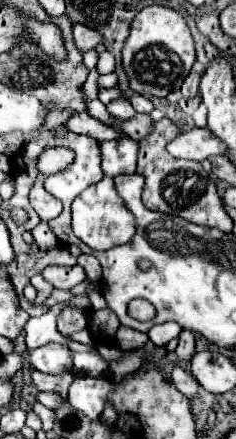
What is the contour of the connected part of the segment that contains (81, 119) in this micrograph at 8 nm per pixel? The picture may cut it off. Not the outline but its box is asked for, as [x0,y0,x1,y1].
[65,113,121,141]

